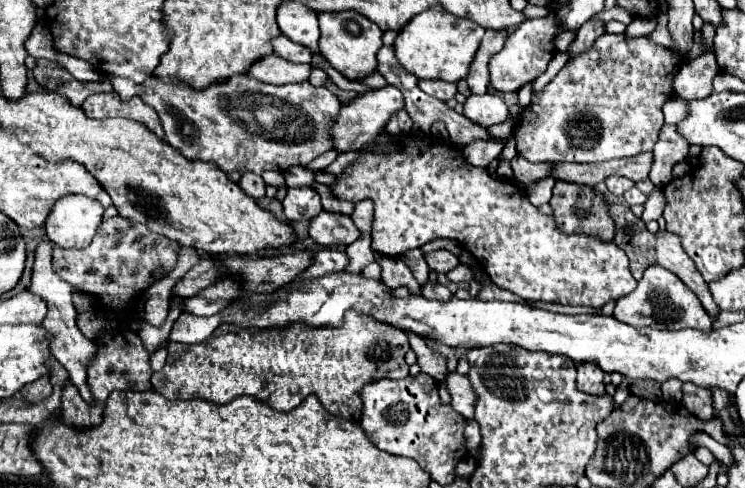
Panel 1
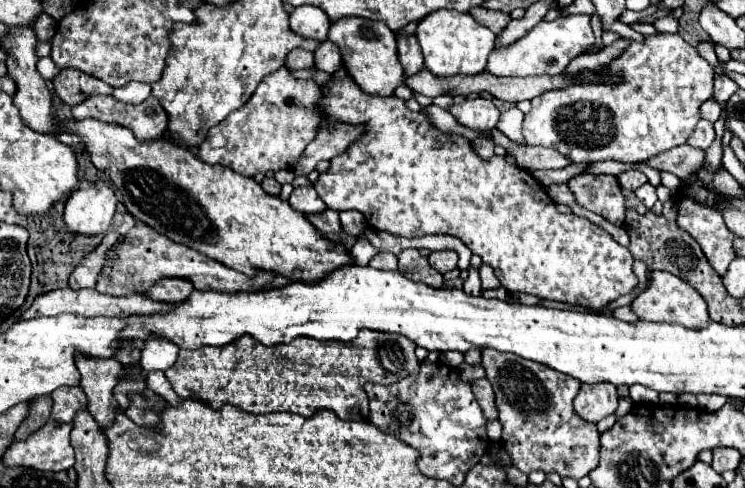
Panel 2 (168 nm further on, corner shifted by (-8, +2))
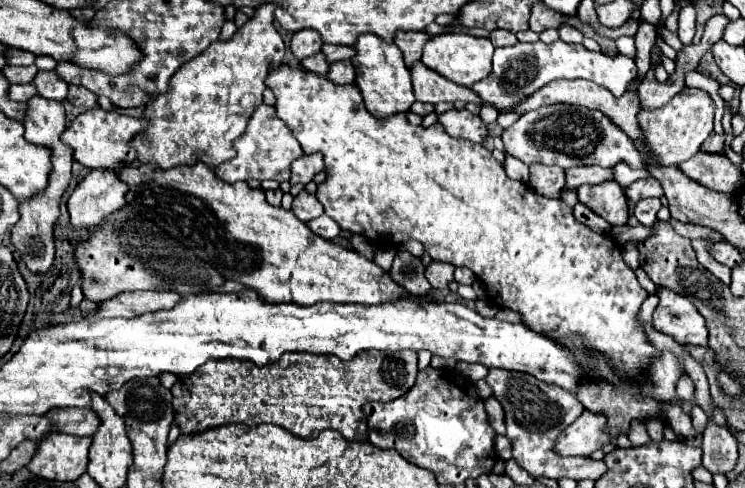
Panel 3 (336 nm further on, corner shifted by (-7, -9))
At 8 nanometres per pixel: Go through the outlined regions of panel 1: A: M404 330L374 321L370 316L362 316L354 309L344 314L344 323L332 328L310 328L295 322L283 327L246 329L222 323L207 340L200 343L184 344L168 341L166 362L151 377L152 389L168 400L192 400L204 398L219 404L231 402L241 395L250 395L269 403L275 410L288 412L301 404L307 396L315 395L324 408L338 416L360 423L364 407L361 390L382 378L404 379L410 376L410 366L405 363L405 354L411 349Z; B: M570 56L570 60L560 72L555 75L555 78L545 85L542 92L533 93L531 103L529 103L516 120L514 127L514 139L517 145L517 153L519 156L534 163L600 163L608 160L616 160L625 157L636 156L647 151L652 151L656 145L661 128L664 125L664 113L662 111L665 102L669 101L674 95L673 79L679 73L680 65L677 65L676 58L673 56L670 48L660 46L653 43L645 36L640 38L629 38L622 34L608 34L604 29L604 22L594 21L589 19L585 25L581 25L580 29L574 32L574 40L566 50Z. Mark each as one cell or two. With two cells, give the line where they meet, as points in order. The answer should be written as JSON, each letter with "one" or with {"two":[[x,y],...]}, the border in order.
{"A":"one","B":{"two":[[605,33],[593,43],[591,49],[578,54],[570,60]]}}

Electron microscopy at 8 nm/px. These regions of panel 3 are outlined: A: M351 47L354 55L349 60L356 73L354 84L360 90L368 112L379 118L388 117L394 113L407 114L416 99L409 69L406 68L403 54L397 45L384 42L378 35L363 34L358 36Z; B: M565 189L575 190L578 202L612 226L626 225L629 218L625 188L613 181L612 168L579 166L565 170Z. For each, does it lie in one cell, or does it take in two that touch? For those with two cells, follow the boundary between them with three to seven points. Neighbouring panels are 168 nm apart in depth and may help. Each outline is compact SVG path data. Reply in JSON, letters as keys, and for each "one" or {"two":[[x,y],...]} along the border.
{"A":"one","B":{"two":[[612,180],[604,180],[596,184],[584,183],[575,190]]}}

